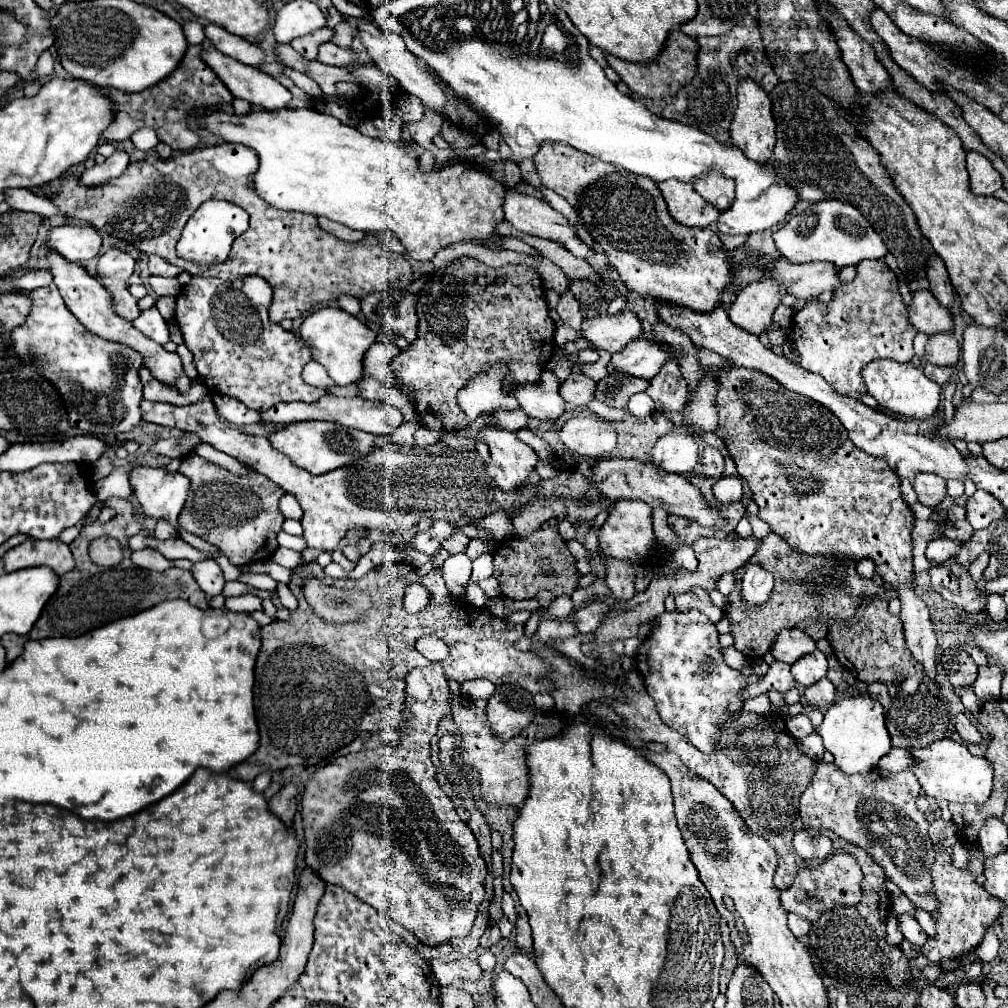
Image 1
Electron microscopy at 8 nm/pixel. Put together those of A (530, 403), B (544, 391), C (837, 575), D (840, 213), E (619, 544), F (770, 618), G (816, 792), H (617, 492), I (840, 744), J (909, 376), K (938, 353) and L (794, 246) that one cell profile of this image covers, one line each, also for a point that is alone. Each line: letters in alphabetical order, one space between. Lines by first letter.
A B
C F
D L
E
G
H
I
J
K

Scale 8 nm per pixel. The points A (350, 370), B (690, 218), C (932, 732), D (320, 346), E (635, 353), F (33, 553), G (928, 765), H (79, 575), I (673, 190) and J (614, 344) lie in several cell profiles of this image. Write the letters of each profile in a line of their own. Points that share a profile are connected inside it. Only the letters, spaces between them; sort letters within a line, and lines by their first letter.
A D
B I
C
E
F
G
H
J

